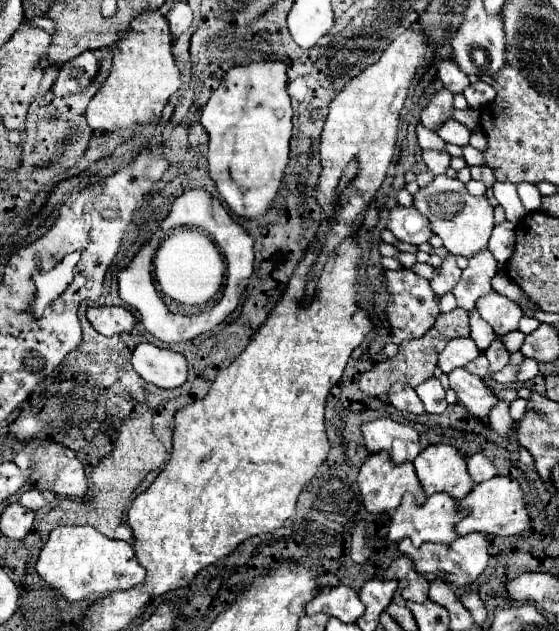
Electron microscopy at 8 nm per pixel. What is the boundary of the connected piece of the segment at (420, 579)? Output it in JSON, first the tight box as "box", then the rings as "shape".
{"box":[402,572,430,602],"shape":[[[410,572],[408,584],[402,588],[402,596],[412,602],[424,602],[428,598],[428,588],[430,588],[430,582],[422,574]]]}

